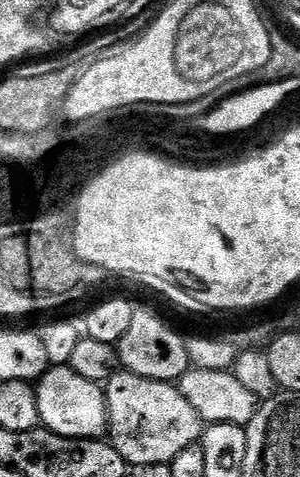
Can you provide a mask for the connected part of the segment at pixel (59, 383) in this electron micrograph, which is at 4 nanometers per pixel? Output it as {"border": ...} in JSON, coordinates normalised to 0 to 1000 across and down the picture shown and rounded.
{"border":[[[177,767],[120,799],[117,820],[137,889],[180,914],[217,914],[227,922],[320,922],[353,912],[360,876],[350,818],[337,805],[263,792],[237,769]]]}

